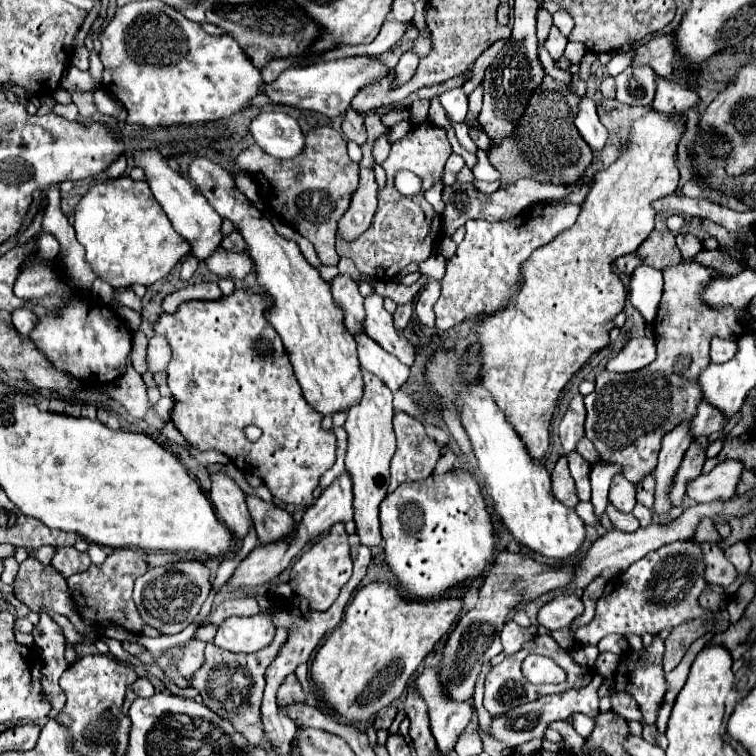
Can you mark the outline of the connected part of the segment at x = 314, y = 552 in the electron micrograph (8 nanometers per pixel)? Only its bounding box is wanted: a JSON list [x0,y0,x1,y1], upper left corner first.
[289,523,353,611]

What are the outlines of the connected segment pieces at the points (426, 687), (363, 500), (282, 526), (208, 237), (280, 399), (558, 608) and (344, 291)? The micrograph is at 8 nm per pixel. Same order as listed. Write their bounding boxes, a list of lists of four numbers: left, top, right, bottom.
[[415,663,475,751],[345,367,395,547],[245,495,295,543],[133,149,223,261],[153,291,337,507],[537,593,583,631],[333,275,363,333]]

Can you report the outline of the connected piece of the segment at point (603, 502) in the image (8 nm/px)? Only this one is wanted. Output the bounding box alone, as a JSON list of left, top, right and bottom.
[591,461,623,517]

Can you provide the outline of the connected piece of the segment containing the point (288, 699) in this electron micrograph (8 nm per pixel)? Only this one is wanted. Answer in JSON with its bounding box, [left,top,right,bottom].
[277,673,305,705]

